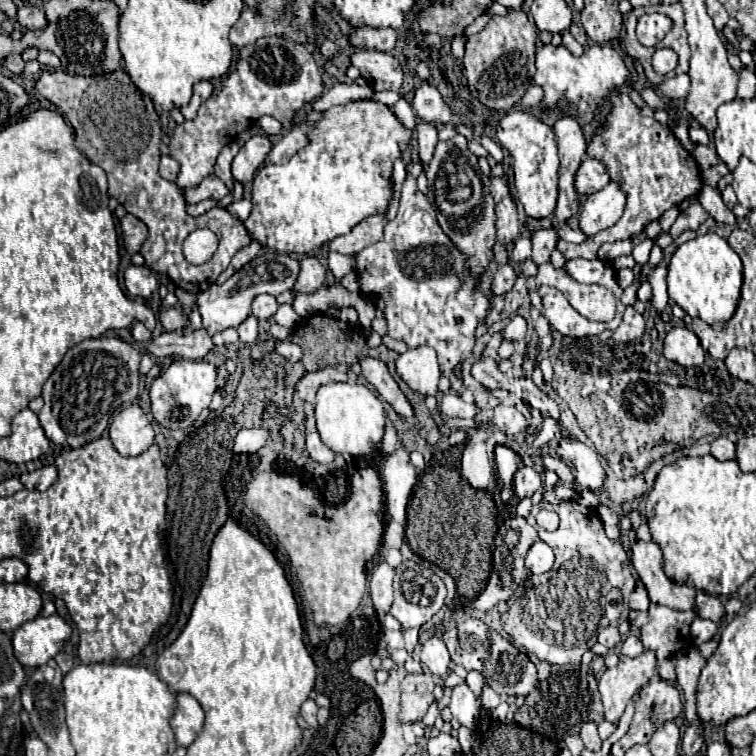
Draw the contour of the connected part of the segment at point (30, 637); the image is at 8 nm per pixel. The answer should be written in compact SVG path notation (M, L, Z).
M58 615L36 617L14 631L14 653L26 667L40 667L58 655L72 635L72 627Z

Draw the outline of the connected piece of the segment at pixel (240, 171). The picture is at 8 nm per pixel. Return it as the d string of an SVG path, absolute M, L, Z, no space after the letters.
M264 135L250 137L238 151L238 155L232 161L232 177L240 183L250 183L254 179L254 173L264 163L268 151L272 149L270 141Z

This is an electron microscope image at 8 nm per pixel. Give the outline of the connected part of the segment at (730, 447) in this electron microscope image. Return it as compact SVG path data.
M718 437L718 439L712 441L712 455L718 461L734 459L736 457L736 445L730 439L726 439L726 437Z

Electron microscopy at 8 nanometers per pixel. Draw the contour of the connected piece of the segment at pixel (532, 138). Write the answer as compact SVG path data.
M514 109L500 119L496 139L512 157L516 199L522 203L524 213L536 219L550 217L558 199L558 147L552 127L526 111Z

